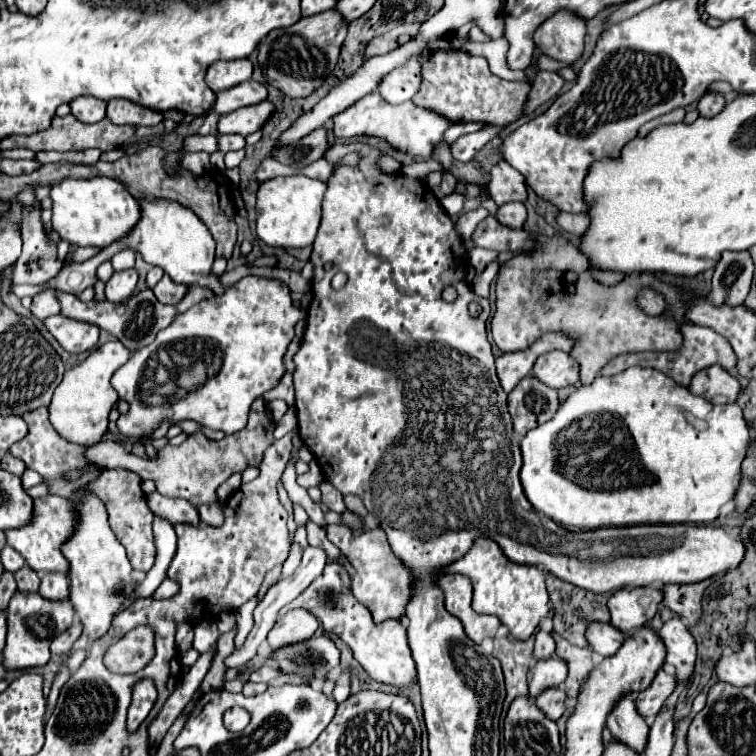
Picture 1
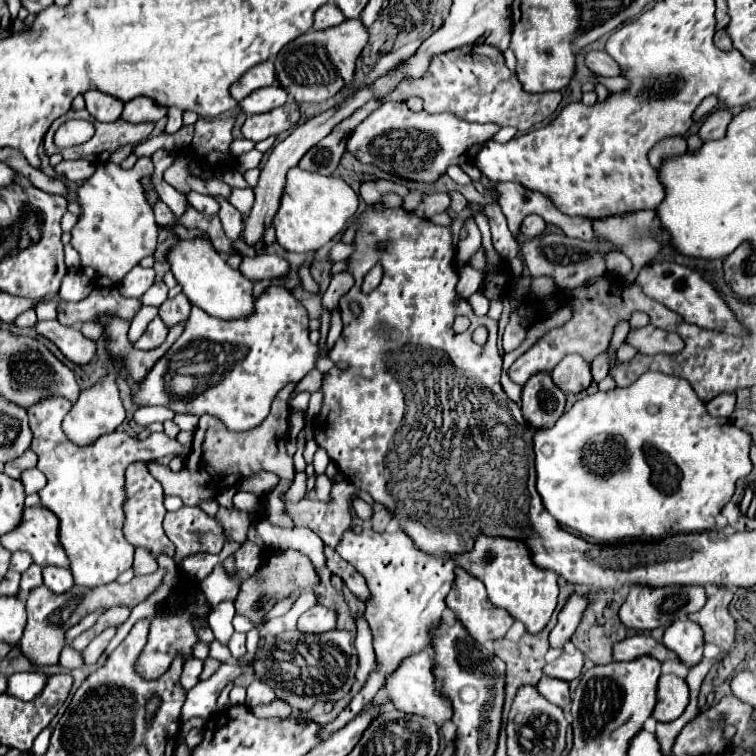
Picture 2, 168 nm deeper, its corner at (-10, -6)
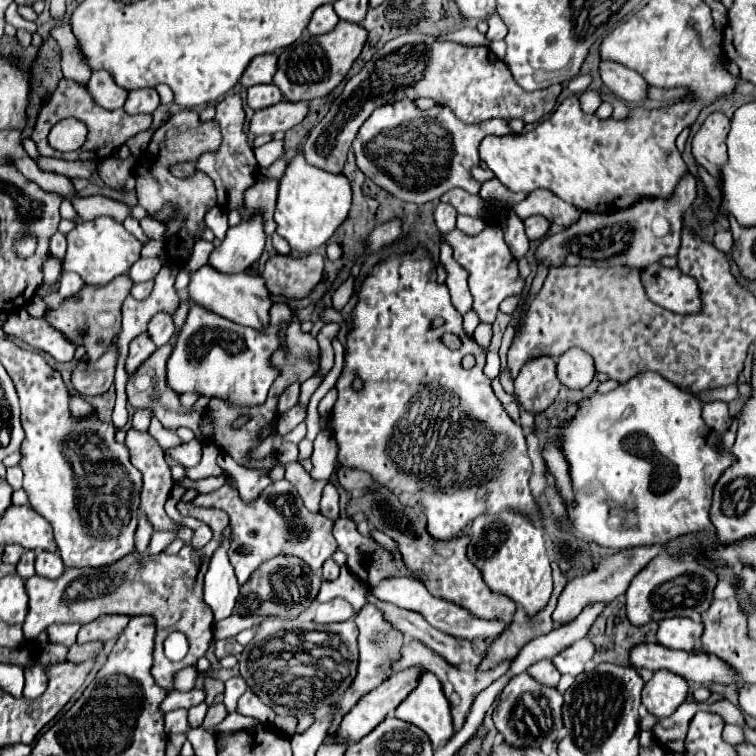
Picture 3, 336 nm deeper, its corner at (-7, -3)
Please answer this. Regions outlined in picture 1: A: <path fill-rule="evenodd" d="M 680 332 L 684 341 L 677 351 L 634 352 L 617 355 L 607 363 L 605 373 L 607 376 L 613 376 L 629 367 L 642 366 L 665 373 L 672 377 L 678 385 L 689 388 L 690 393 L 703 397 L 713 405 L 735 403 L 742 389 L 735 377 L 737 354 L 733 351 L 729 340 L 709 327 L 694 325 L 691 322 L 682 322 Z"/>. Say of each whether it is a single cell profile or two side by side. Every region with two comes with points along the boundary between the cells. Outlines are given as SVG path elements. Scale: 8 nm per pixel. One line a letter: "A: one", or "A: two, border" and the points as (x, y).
A: two, border (734, 373), (726, 371), (718, 364), (713, 364), (699, 371), (691, 379), (689, 387)

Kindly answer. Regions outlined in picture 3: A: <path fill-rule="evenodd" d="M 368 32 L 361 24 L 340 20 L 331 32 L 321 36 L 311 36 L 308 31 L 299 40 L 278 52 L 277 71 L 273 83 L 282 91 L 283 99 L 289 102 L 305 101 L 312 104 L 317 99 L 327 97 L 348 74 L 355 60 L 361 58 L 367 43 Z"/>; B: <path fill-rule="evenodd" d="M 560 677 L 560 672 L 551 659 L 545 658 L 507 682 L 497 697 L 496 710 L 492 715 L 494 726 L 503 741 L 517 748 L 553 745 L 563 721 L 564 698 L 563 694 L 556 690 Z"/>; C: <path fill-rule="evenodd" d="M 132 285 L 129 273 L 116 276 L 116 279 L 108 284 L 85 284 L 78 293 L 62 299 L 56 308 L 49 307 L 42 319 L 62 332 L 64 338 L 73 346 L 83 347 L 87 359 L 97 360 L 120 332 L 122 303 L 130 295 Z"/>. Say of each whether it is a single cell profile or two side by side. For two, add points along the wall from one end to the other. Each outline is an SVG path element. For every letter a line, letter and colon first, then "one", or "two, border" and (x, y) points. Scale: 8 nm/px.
A: one
B: two, border (525, 670), (538, 682), (555, 687)
C: one

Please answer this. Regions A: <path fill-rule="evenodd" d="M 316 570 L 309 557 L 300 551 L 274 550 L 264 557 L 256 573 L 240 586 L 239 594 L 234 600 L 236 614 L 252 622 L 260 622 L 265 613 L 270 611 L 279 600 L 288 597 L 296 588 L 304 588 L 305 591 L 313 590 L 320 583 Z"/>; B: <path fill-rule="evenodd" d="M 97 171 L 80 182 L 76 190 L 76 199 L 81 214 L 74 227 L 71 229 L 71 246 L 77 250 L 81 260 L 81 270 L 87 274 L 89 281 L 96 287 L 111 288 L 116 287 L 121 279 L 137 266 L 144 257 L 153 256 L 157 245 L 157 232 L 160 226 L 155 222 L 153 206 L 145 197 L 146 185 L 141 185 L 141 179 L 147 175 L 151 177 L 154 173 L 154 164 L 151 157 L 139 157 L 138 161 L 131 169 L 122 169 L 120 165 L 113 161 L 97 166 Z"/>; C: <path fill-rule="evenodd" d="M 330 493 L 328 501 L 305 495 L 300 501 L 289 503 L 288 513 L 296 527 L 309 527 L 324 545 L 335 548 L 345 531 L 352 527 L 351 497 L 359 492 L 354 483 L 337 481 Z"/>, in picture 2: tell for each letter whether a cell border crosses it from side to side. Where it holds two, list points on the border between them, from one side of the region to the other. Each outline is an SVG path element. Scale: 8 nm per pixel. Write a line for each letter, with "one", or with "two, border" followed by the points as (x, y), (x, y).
A: one
B: one
C: one

